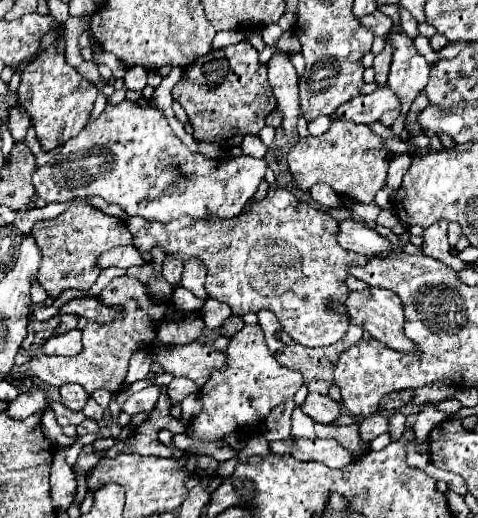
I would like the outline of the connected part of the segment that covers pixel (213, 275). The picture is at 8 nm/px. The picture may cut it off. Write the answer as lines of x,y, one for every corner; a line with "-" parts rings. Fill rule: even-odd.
287,188
269,190
267,196
259,202
251,202
247,210
241,210
235,218
219,218
215,214
205,214
203,218
191,218
187,214
179,216
173,222
149,222
145,218
129,218
127,226
133,234
133,244
141,252
149,252
153,246
161,246
167,254
179,254
185,262
191,256
199,256
207,264
207,294
211,298
225,302
231,306
233,314
243,316
247,312
259,312
261,308
269,308
277,314
281,326
303,346
329,346
335,344
347,332
347,316
335,314
327,308
327,300
335,298
345,302
349,288
343,280
349,276
347,266
361,266
367,264
367,256
343,250
335,242
335,226
327,212
309,206
305,200
299,200

